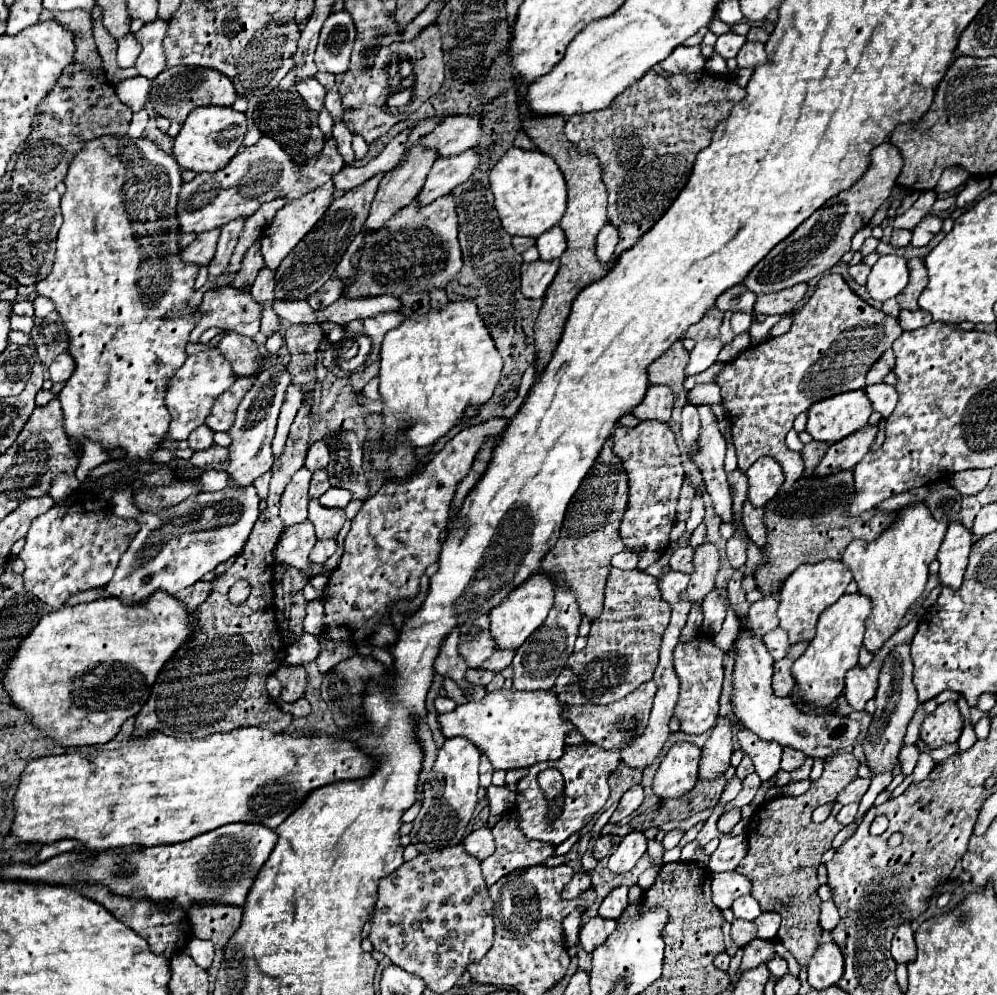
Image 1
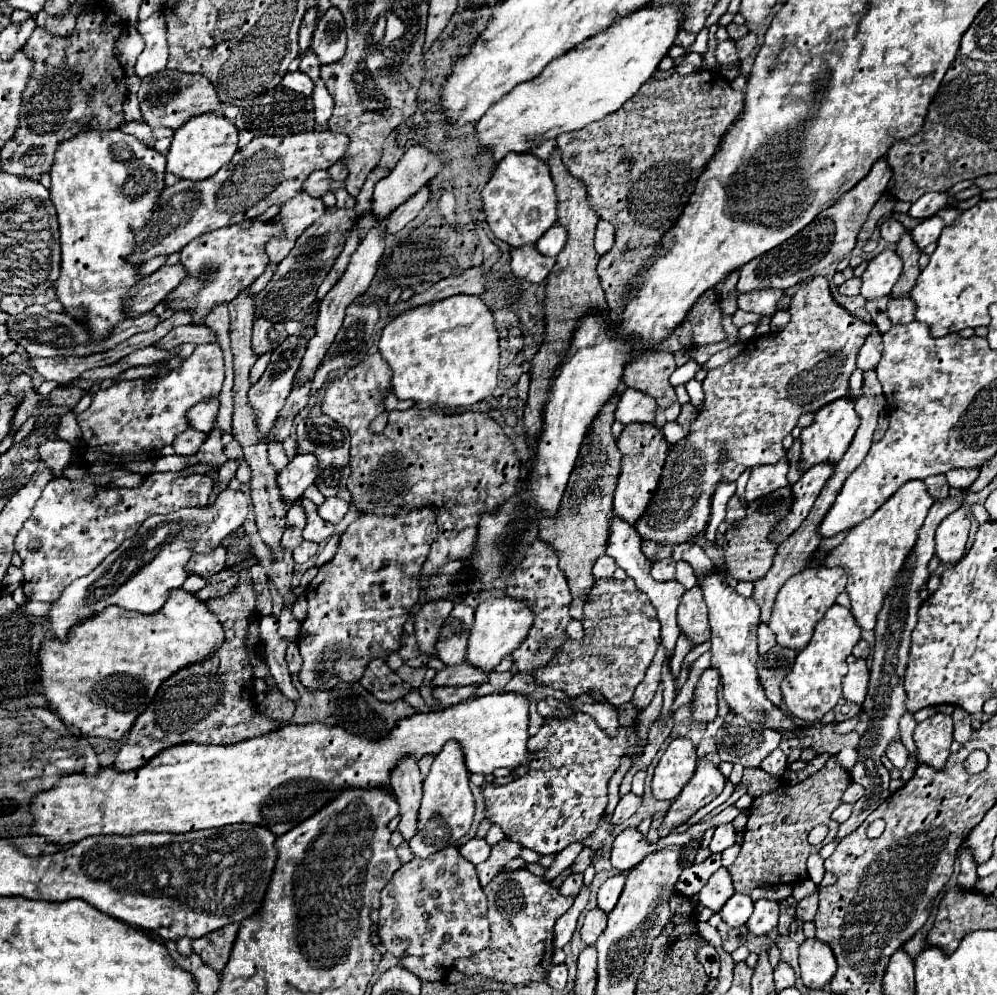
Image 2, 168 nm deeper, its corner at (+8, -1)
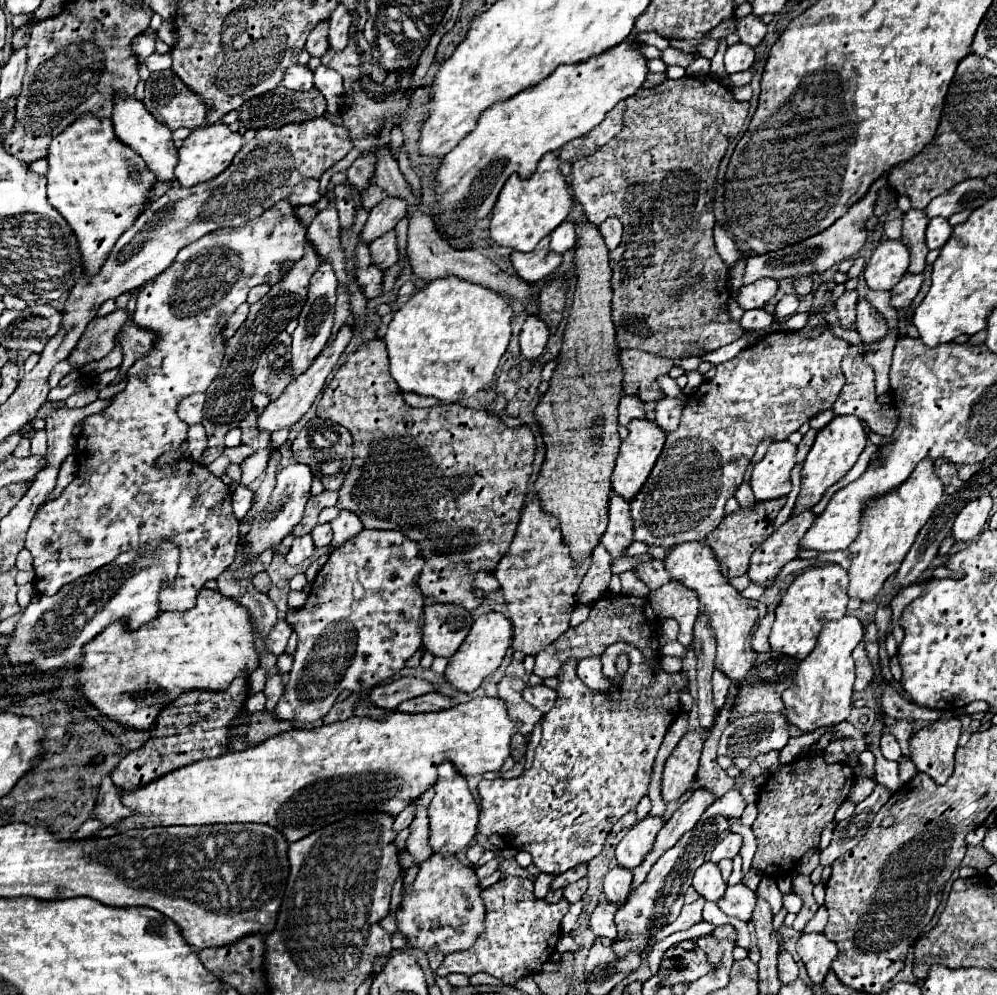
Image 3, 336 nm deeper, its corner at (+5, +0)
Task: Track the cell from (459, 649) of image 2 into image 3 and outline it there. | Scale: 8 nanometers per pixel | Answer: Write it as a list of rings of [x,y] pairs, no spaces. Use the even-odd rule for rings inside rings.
[[[425,598],[421,624],[423,646],[435,656],[451,658],[471,630],[471,624],[473,618],[463,606]]]

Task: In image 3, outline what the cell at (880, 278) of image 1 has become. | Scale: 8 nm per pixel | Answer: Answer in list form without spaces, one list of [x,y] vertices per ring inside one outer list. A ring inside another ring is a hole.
[[[885,240],[865,266],[865,282],[871,290],[891,290],[909,268],[909,250],[901,240]]]

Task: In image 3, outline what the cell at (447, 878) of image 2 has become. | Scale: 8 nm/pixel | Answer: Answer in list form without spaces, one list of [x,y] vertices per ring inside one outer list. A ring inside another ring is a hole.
[[[433,854],[419,868],[411,890],[403,892],[397,920],[399,932],[409,938],[409,944],[415,950],[441,950],[443,954],[449,954],[469,948],[485,926],[485,906],[481,904],[481,888],[475,872],[463,866],[455,856]]]

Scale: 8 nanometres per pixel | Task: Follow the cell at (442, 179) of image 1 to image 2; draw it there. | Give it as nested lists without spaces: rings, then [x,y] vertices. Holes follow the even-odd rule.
[[[428,183],[422,185],[422,189],[418,193],[414,193],[406,203],[402,203],[400,207],[396,207],[388,219],[388,233],[396,233],[400,229],[406,227],[406,223],[410,223],[428,203],[430,199],[430,189]]]

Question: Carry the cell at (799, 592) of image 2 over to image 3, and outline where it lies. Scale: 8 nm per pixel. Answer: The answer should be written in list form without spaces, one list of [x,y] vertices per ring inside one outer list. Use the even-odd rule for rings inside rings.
[[[827,564],[819,568],[809,568],[807,572],[799,574],[793,584],[783,594],[777,610],[775,610],[775,622],[771,628],[769,644],[775,652],[781,652],[785,656],[793,656],[797,660],[803,660],[811,654],[811,650],[817,644],[817,636],[821,628],[831,622],[839,620],[847,612],[847,572],[837,564]]]

